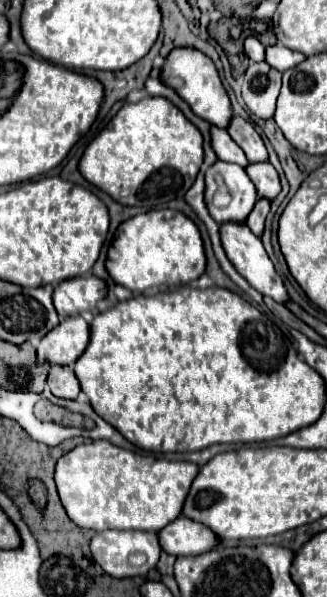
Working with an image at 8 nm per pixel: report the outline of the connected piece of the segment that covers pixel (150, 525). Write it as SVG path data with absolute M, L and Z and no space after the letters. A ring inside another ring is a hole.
M107 441L79 445L57 461L55 483L67 515L85 529L139 529L155 532L183 511L183 499L199 475L199 465L139 455Z

